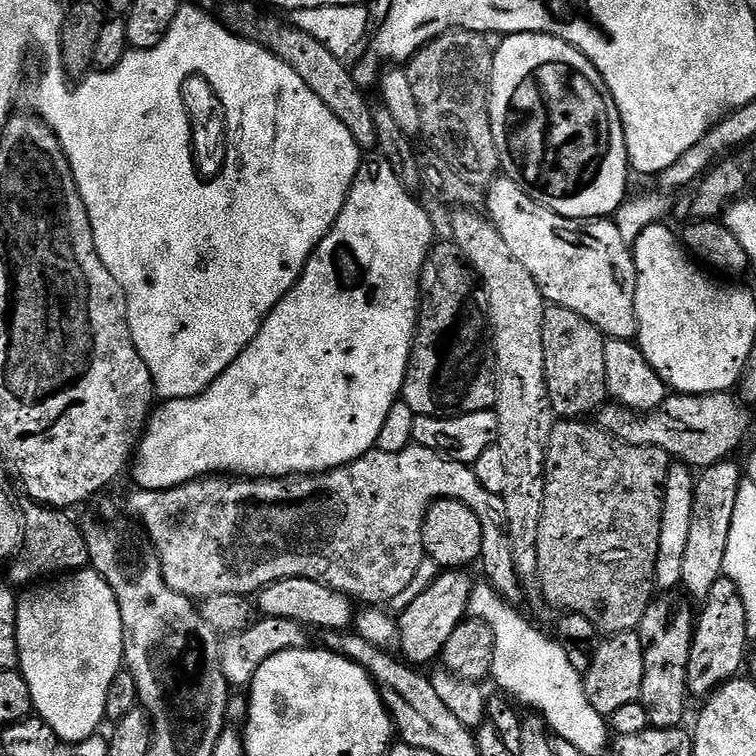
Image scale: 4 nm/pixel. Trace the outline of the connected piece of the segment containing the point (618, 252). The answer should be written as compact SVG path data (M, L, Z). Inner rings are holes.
M496 178L489 184L492 185L486 188L487 215L498 234L502 234L506 246L510 246L514 258L518 258L518 262L522 262L522 266L530 270L545 301L558 308L574 310L574 314L586 318L597 330L604 333L605 337L613 340L632 340L636 335L636 261L633 249L626 242L622 242L618 226L608 218L571 220L554 214L532 199L520 185L507 178Z

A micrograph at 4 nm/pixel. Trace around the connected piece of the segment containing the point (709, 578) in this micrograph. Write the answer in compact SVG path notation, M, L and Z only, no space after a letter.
M728 462L712 464L695 477L693 512L690 514L690 532L687 535L686 552L683 555L680 583L683 591L696 602L703 602L714 587L714 582L718 582L724 575L730 522L736 505L736 493L742 486L741 469L739 472L730 465Z

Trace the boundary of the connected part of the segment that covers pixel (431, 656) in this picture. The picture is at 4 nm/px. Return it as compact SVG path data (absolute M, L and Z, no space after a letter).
M444 570L426 590L416 592L398 616L399 655L409 665L424 666L431 660L439 661L450 636L469 615L468 599L472 597L474 580L464 570Z

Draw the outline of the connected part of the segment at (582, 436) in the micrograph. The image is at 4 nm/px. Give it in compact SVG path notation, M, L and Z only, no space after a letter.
M560 422L552 429L552 437L548 440L548 455L544 465L544 498L542 518L538 528L538 564L539 582L544 593L544 601L558 612L572 612L582 614L594 623L597 633L613 634L617 632L631 632L639 629L642 614L654 596L655 559L658 556L659 526L662 520L663 494L665 480L670 467L668 453L660 448L634 446L604 431L592 422Z

